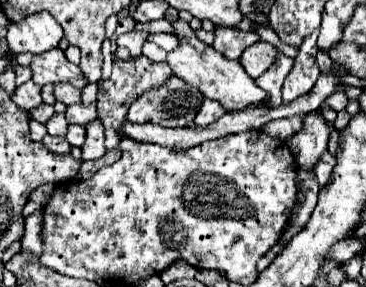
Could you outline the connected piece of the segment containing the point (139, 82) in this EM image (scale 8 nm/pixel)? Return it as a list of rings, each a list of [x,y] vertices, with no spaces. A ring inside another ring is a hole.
[[[147,57],[141,59],[129,59],[129,61],[121,61],[117,59],[113,63],[113,73],[107,81],[103,81],[99,85],[99,95],[97,95],[97,113],[101,123],[105,125],[105,147],[107,149],[115,149],[119,145],[119,127],[123,127],[123,123],[127,121],[127,107],[131,107],[131,103],[137,99],[137,95],[143,95],[143,91],[149,91],[151,87],[159,87],[161,83],[165,83],[167,79],[174,75],[171,67],[166,63],[153,63]]]

